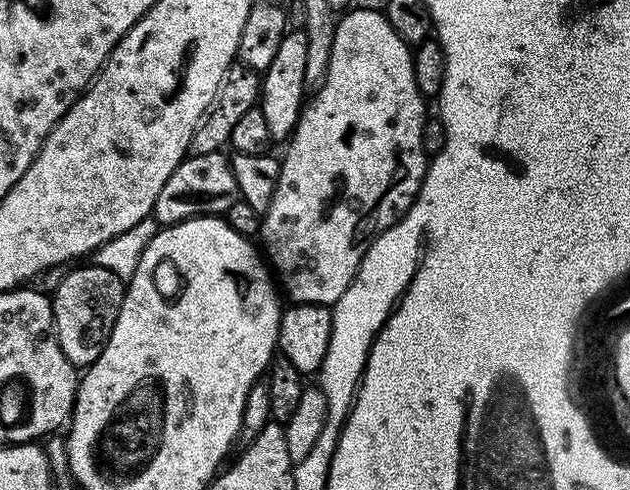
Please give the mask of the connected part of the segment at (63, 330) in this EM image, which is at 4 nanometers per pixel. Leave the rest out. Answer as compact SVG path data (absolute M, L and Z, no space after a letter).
M92 262L71 267L70 270L71 272L59 282L58 289L52 292L54 325L60 350L68 358L68 362L82 370L94 364L96 358L100 358L112 334L114 323L118 320L126 284L116 274L112 274L112 270L104 270Z

